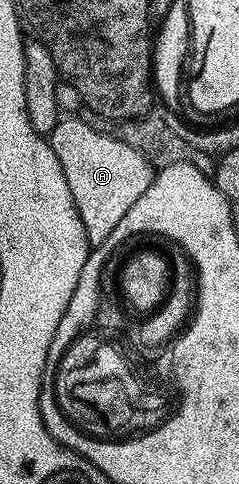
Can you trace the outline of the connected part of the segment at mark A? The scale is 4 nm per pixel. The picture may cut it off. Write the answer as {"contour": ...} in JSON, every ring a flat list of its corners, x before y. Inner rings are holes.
{"contour":[[58,118,55,129,47,136,59,165,63,165,63,177,71,189,75,209,85,226,90,244,99,245,111,237,115,225,123,221,127,209,147,193,155,174,150,156,125,142,116,134,96,131,81,119]]}

